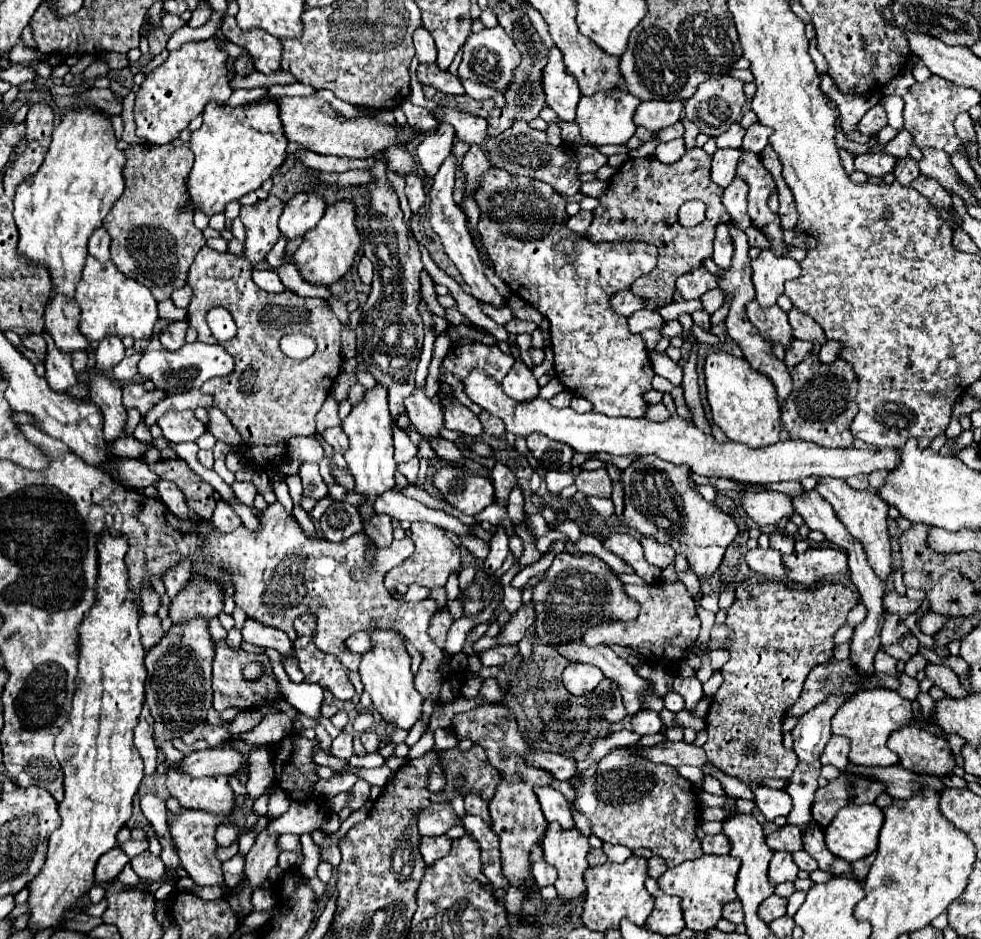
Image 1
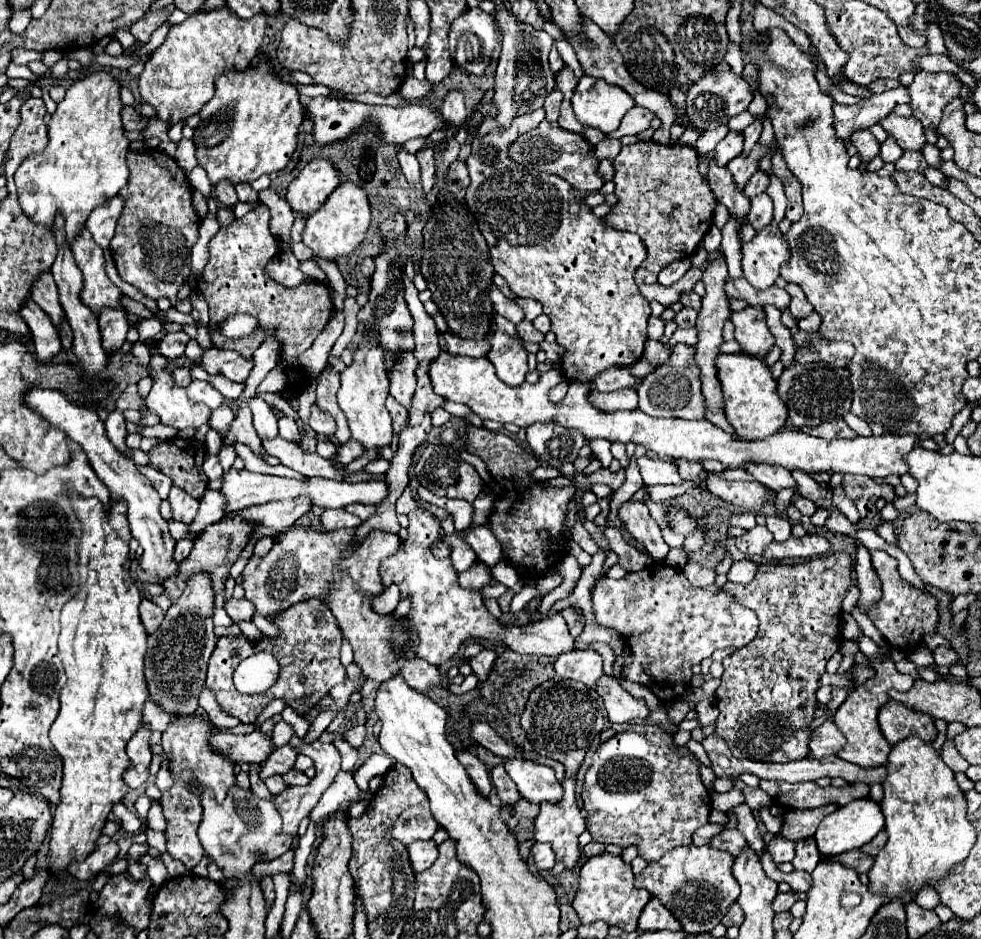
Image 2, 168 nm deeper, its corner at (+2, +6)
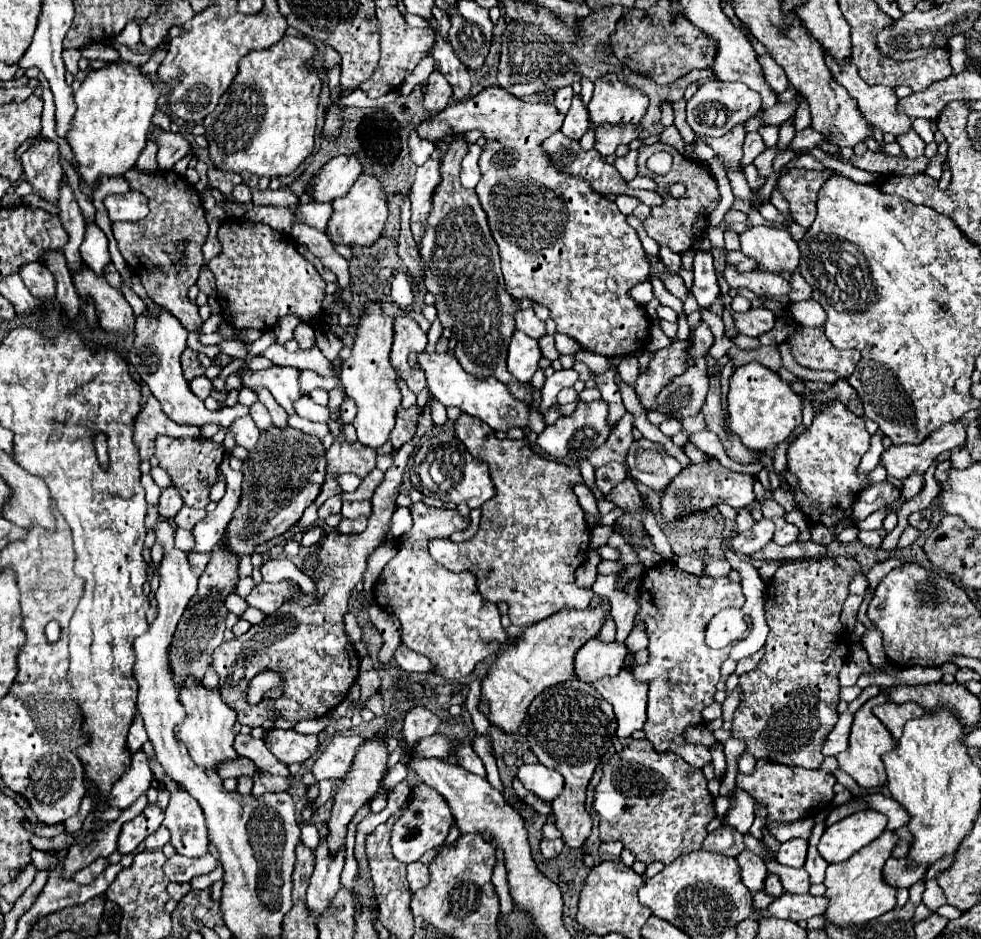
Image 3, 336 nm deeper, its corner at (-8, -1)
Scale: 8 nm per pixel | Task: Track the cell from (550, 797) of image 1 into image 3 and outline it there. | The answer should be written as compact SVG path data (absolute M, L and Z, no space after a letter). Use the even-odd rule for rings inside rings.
M521 764L517 778L523 782L527 790L537 794L545 802L551 802L563 790L561 774L543 764Z

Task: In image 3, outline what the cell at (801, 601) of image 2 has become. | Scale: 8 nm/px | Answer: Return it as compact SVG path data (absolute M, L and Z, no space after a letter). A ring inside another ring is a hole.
M837 556L837 558L819 558L819 560L813 560L813 558L805 558L805 560L797 560L797 562L787 562L787 564L781 564L775 572L775 576L769 580L769 586L765 590L765 620L769 624L769 636L767 636L767 642L765 642L765 656L763 660L757 664L755 670L747 672L747 674L741 674L739 676L739 688L743 690L743 700L739 704L739 708L735 710L735 718L733 718L733 736L735 738L743 738L747 742L747 752L753 754L755 758L767 758L767 760L773 760L773 762L779 762L779 764L787 764L787 766L801 766L801 768L807 768L807 770L815 770L821 766L823 762L823 754L821 754L821 748L823 748L823 742L827 738L827 734L833 730L835 722L837 722L837 704L839 704L839 680L837 680L837 674L843 666L843 662L847 660L849 656L849 646L847 646L847 632L839 620L841 616L841 608L843 608L843 602L849 594L849 580L851 576L855 576L857 572L861 570L859 562L851 560L851 558L845 558L845 556Z

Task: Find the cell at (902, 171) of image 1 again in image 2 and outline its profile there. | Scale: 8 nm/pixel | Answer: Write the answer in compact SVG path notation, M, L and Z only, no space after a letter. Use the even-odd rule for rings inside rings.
M889 135L889 137L883 141L883 145L881 145L881 159L883 159L885 163L895 163L901 155L903 155L903 149L899 149L895 137Z

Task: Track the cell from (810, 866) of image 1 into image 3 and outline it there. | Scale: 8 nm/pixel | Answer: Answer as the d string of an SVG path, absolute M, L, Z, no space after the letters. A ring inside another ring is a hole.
M825 820L819 822L813 832L811 832L811 838L809 838L809 852L807 852L807 862L805 862L805 870L809 872L811 876L811 884L821 884L823 878L825 878L825 870L827 870L827 862L821 858L821 854L817 852L817 842L821 838L825 830Z

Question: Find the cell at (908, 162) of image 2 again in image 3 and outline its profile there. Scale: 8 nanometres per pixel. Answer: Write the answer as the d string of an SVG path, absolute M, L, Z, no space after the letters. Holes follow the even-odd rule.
M911 128L911 132L907 132L905 136L895 136L895 142L903 148L903 154L907 158L917 158L923 156L925 150L925 142L919 138L919 134Z

